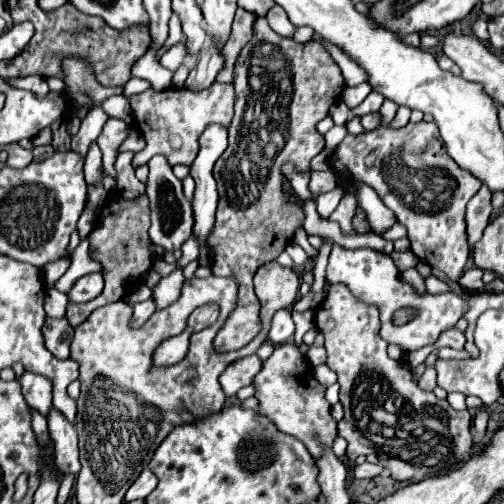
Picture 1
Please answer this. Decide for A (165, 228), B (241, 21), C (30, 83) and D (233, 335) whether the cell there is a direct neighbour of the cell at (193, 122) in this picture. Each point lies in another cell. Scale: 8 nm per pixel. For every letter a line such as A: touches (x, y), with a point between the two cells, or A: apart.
A: touches (164, 157)
B: touches (224, 82)
C: apart
D: touches (233, 105)

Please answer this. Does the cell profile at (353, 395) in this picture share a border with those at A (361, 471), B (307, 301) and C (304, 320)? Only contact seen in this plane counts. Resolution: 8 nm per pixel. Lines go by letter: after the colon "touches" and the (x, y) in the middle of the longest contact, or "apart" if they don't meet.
A: touches (382, 466)
B: touches (320, 302)
C: touches (314, 318)

